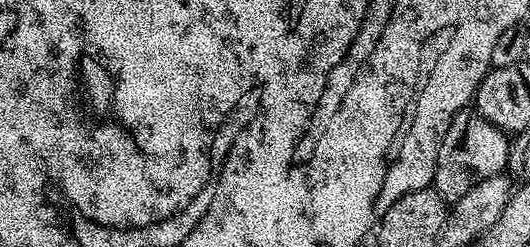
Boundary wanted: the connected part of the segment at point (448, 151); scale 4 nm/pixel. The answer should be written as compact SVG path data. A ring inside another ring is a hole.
M476 111L458 112L457 117L447 126L441 138L441 149L437 155L437 169L433 175L432 187L445 200L446 205L455 203L463 194L485 178L500 176L509 166L511 140Z

